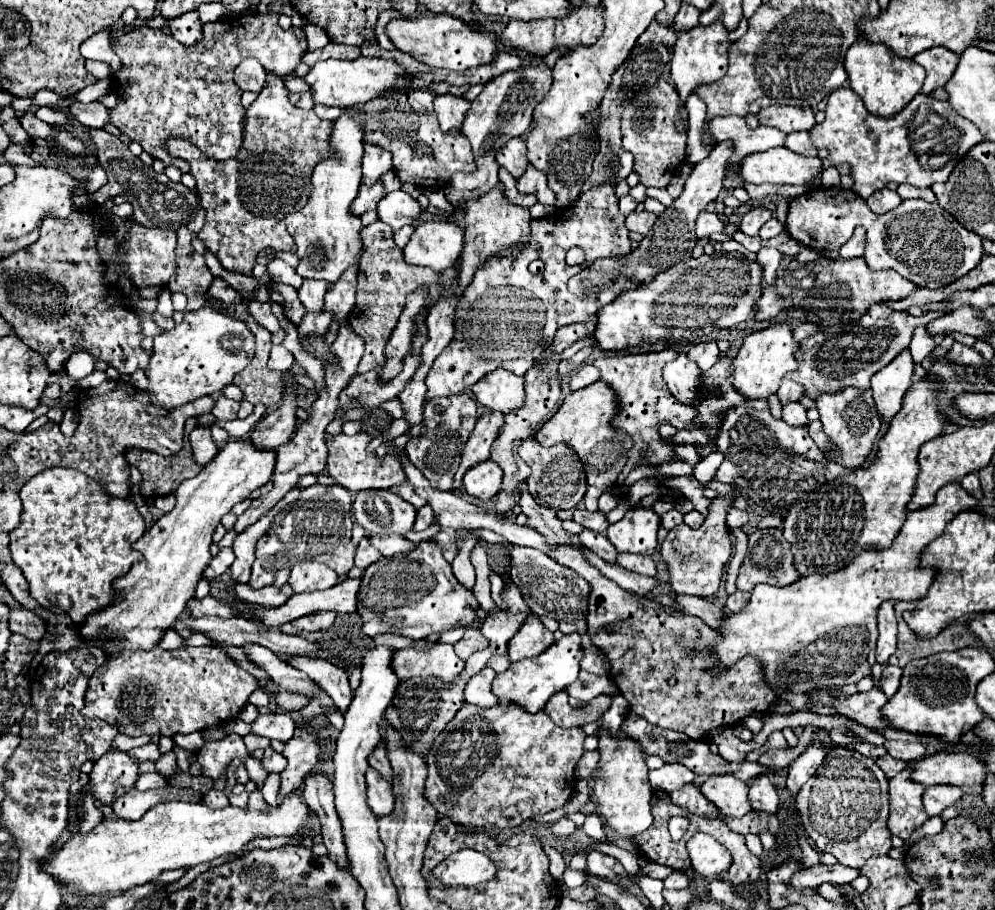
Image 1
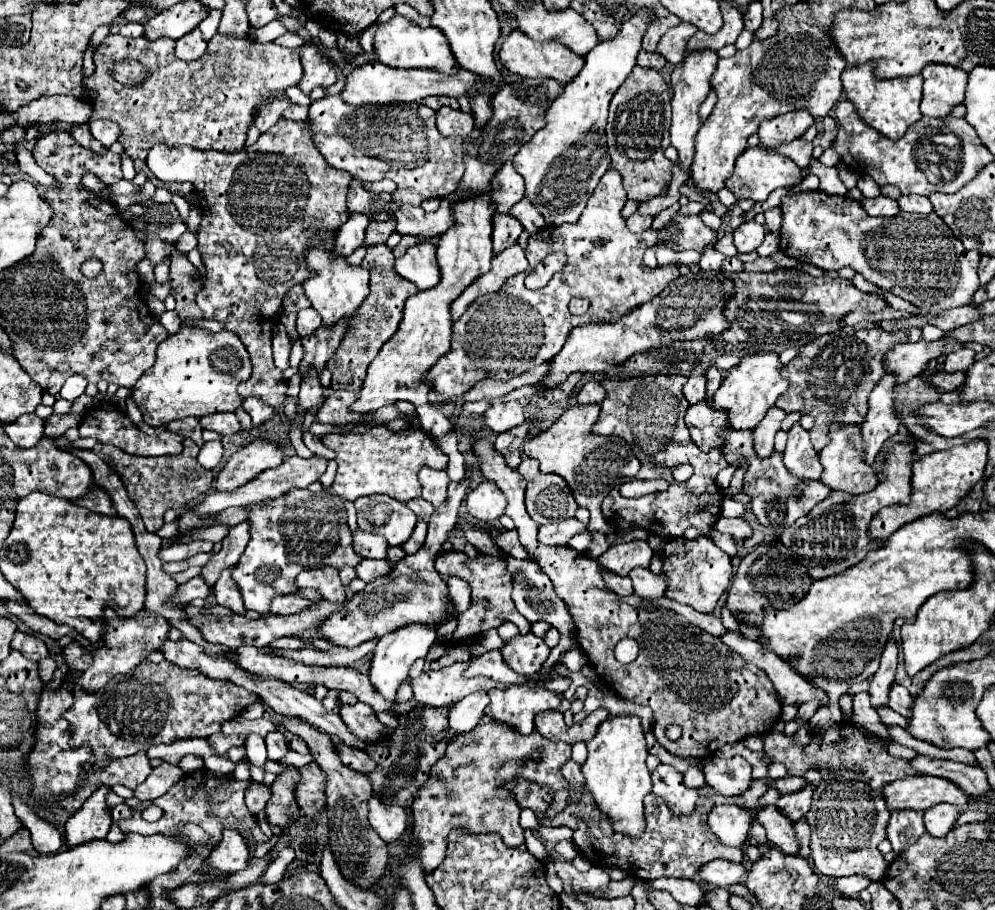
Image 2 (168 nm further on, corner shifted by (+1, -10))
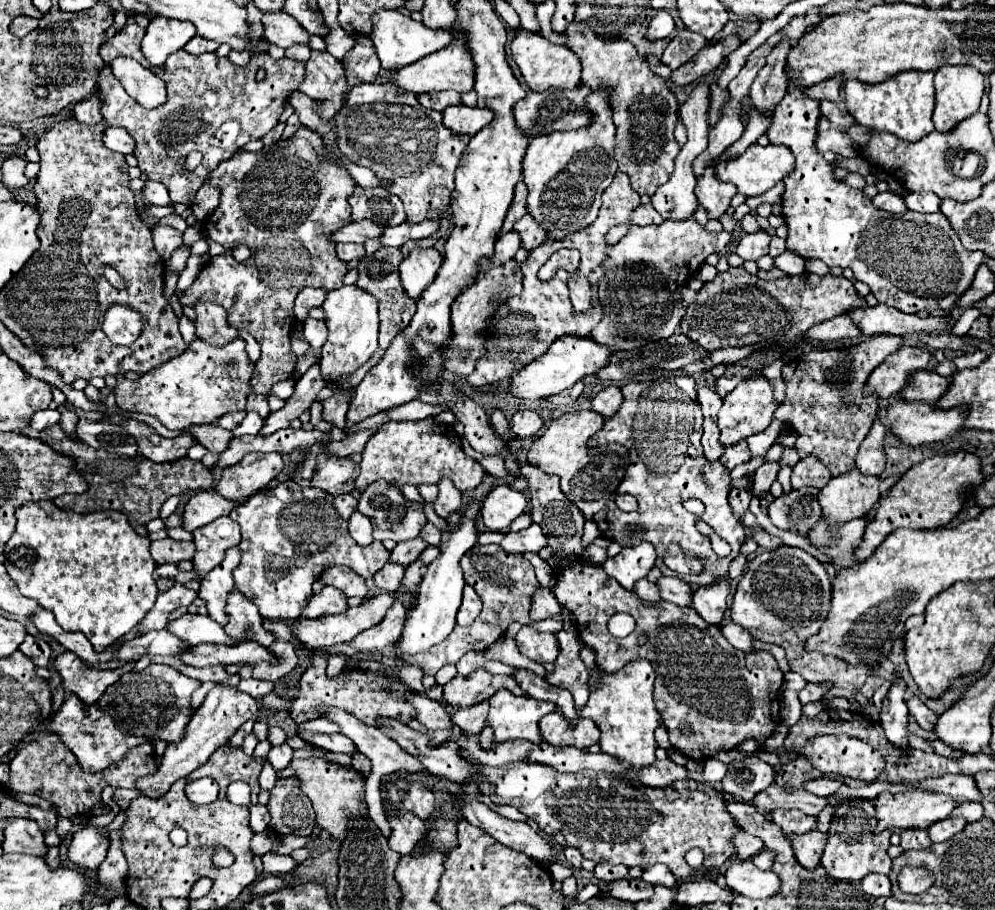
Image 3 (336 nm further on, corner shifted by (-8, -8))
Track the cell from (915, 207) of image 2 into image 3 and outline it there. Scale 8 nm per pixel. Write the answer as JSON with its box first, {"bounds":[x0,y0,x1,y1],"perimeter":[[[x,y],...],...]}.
{"bounds":[904,193,940,213],"perimeter":[[[910,193],[904,197],[910,211],[918,213],[938,213],[940,211],[940,199],[934,193]]]}

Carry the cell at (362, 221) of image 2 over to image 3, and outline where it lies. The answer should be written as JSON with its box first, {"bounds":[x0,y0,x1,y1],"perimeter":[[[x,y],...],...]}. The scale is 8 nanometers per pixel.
{"bounds":[336,243,364,261],"perimeter":[[[340,243],[336,245],[336,253],[342,261],[352,261],[352,259],[362,259],[364,257],[364,247],[362,245],[354,245],[354,243]]]}

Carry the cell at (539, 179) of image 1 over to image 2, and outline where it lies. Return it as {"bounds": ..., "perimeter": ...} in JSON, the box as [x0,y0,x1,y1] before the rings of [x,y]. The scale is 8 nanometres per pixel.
{"bounds":[511,199,545,235],"perimeter":[[[521,199],[517,205],[511,207],[511,215],[517,217],[521,221],[521,225],[525,227],[525,231],[529,231],[531,235],[535,235],[539,229],[545,227],[545,221],[541,219],[539,211],[533,207],[533,203],[529,203],[529,199]]]}

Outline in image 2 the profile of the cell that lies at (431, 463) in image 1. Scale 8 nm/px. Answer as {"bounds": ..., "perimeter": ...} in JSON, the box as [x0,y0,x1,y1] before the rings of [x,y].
{"bounds":[419,467,451,507],"perimeter":[[[433,467],[419,469],[419,483],[423,487],[423,499],[433,503],[433,507],[439,507],[445,501],[449,481],[451,479],[445,469],[433,469]]]}

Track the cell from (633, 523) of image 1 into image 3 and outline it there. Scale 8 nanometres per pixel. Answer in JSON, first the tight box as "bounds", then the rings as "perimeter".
{"bounds":[602,543,656,589],"perimeter":[[[640,543],[638,547],[626,547],[616,557],[606,559],[602,569],[616,579],[624,589],[634,589],[634,583],[644,579],[654,567],[656,551],[650,543]]]}

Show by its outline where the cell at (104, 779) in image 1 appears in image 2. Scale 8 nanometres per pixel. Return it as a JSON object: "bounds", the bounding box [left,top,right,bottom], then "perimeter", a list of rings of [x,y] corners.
{"bounds":[65,787,111,847],"perimeter":[[[97,787],[91,797],[83,803],[83,807],[69,817],[69,821],[65,823],[65,837],[69,847],[87,843],[91,839],[105,839],[111,827],[107,793],[109,787]]]}

